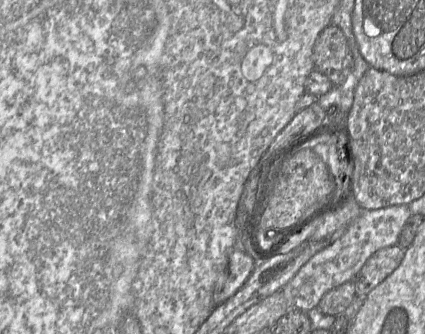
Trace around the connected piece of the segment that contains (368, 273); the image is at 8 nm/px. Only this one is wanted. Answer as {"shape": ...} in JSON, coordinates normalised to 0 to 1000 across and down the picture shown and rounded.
{"shape":[[[936,731],[885,751],[833,832],[840,889],[859,889],[906,838],[946,784],[955,743]]]}

